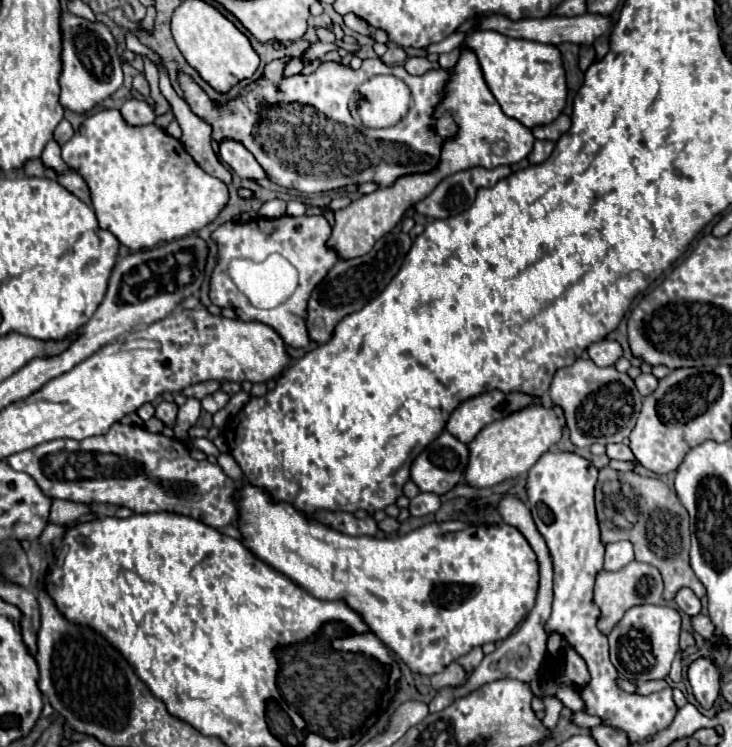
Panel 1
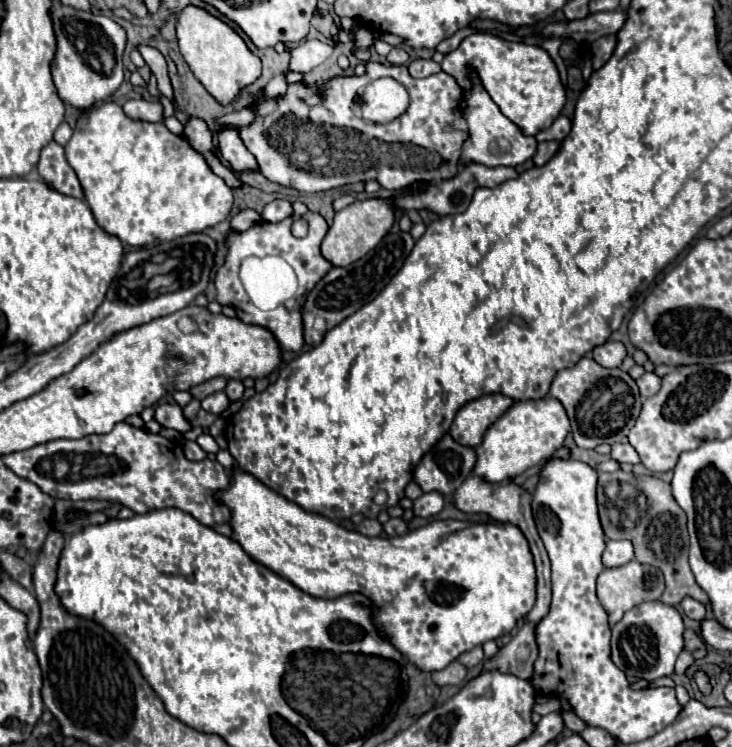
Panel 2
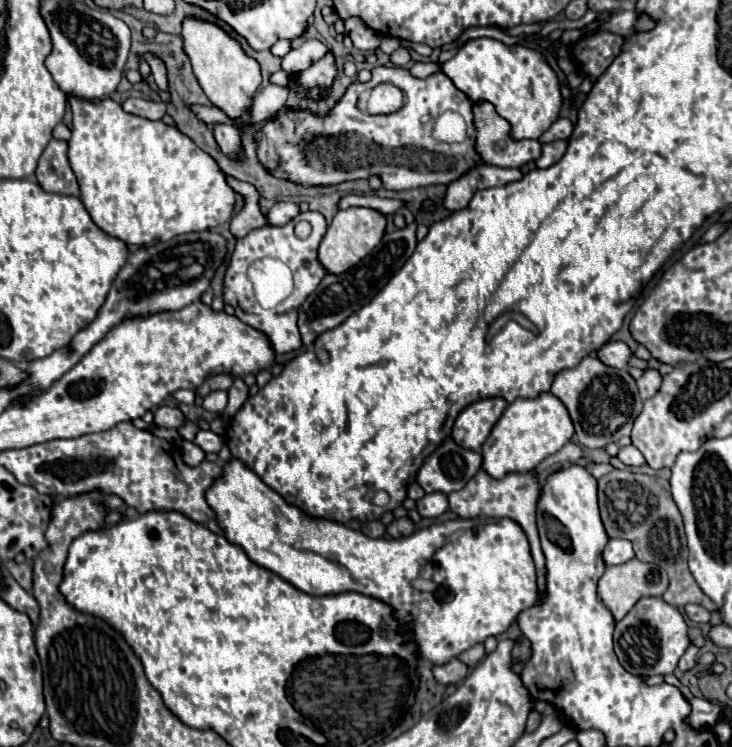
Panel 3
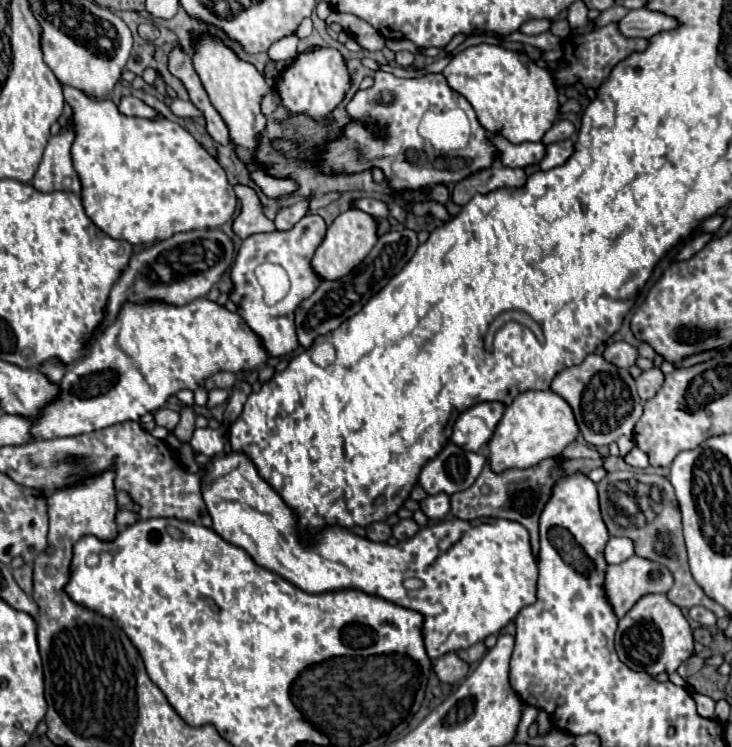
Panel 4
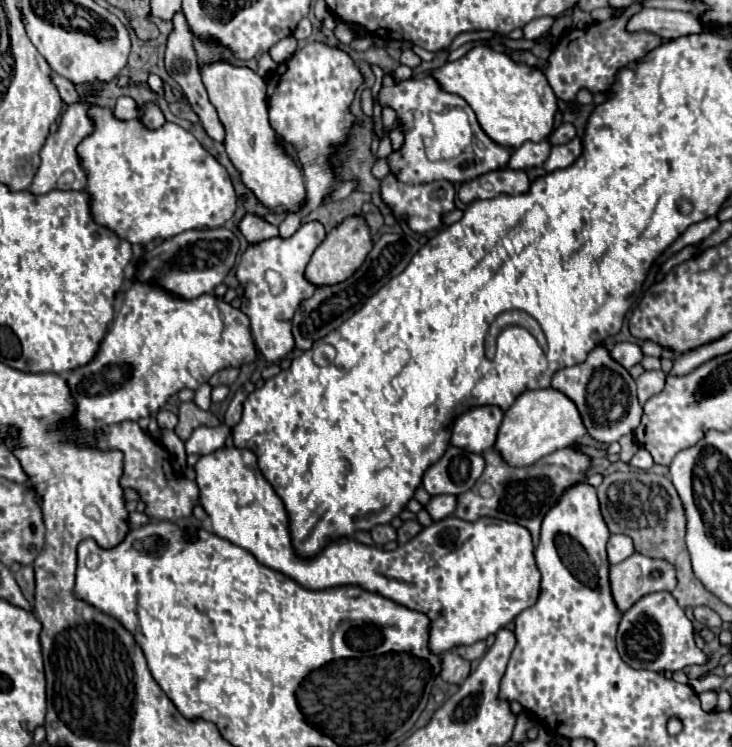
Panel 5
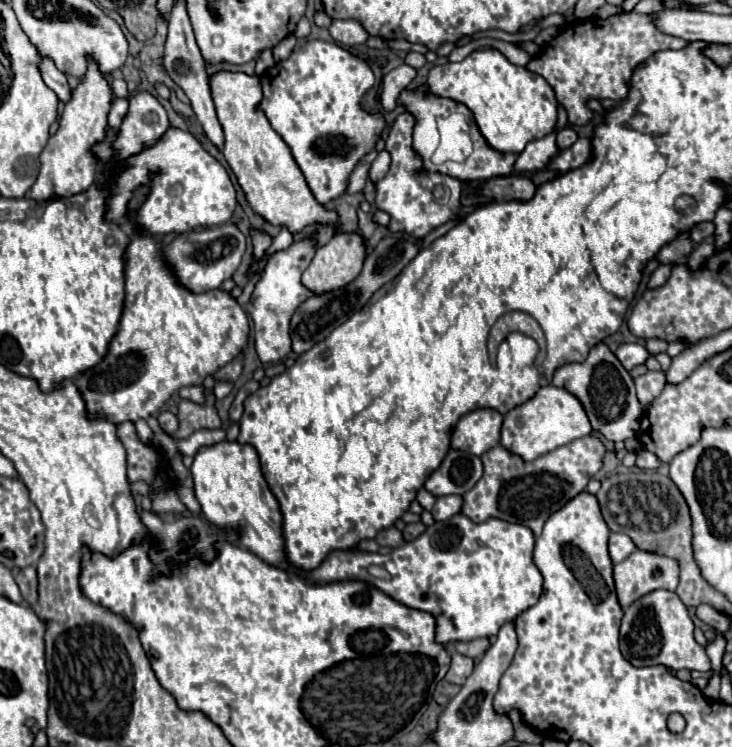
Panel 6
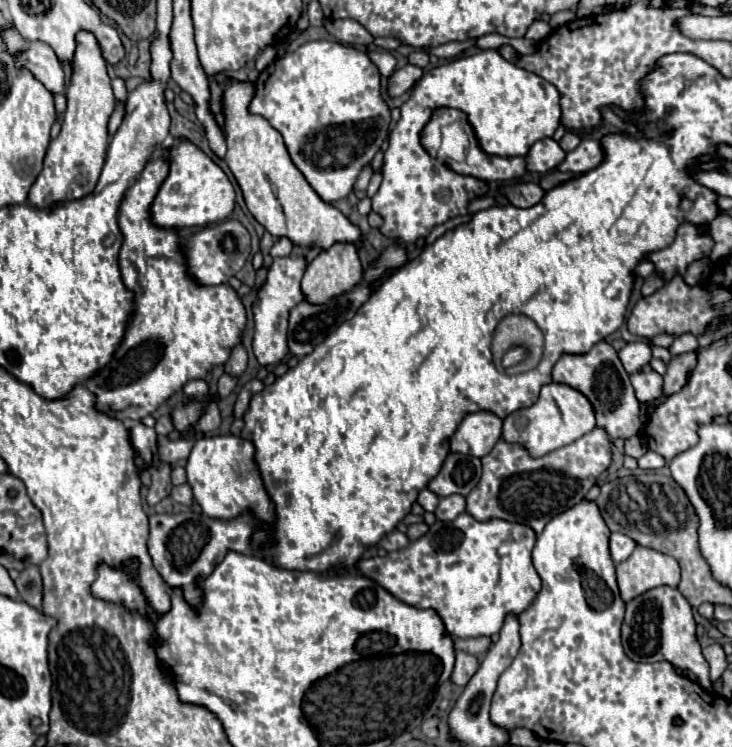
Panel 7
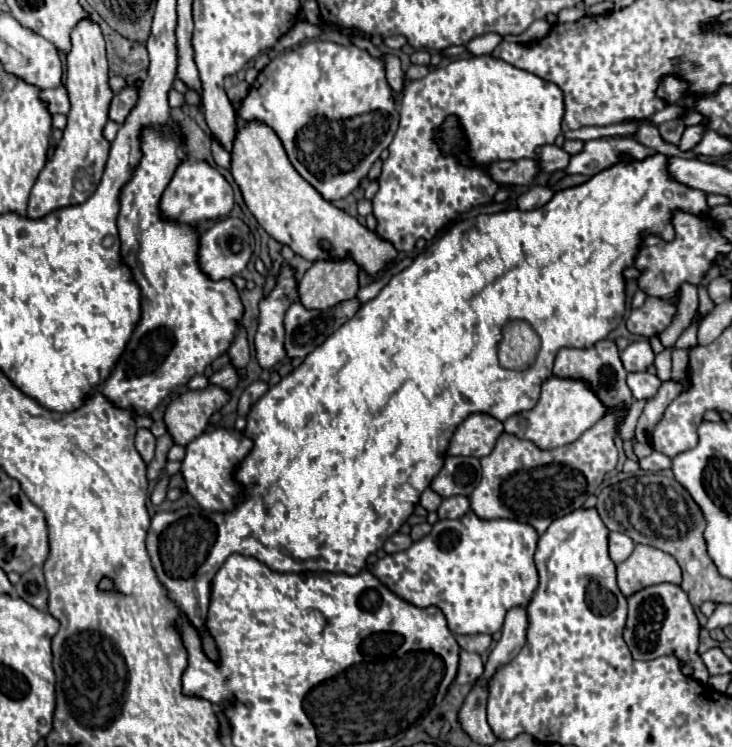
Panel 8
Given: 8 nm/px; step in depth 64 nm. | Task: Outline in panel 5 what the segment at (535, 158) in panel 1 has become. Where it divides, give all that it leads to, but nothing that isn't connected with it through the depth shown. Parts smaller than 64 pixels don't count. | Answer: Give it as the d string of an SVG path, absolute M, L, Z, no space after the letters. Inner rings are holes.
M574 138L566 144L560 144L560 146L552 146L550 156L544 162L544 170L552 172L552 170L558 170L558 168L568 168L580 156L580 150L582 150L580 138Z

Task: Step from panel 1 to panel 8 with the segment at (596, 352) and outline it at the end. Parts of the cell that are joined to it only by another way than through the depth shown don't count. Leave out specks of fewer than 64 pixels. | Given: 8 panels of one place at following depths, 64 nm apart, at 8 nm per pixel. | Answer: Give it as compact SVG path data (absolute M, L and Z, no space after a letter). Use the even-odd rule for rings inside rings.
M640 340L640 342L632 342L624 352L620 352L620 358L626 372L642 372L654 362L654 352L648 340Z

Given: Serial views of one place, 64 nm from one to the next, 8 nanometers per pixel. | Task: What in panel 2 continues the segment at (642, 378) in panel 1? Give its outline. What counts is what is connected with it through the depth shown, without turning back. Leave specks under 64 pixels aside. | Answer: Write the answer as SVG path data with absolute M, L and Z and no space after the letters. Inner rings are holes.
M646 372L644 376L640 376L636 380L636 384L640 388L642 398L648 398L648 396L652 396L652 394L656 394L660 390L660 378L654 372Z

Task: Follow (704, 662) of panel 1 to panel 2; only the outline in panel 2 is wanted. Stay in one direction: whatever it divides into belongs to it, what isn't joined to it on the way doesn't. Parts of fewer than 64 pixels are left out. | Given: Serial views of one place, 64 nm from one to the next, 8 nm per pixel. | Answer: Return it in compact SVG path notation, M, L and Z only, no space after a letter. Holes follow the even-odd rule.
M698 670L696 674L694 674L694 682L696 682L696 686L698 686L698 690L702 692L702 694L710 694L712 692L712 686L710 686L710 676L706 674L706 672L702 672L702 670Z

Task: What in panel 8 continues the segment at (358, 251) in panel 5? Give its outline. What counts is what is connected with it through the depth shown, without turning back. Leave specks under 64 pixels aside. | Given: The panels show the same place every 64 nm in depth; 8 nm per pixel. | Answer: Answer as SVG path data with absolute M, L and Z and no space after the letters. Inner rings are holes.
M344 258L344 260L316 260L308 272L302 276L300 286L298 286L298 294L300 294L300 302L306 308L316 308L316 310L324 310L334 306L336 302L354 298L358 294L358 264L352 258Z

